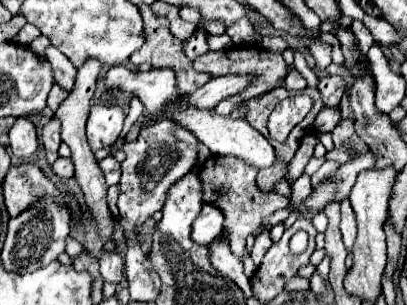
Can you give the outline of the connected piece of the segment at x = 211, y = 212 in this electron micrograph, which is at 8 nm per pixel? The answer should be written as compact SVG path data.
M203 204L203 210L193 224L193 240L197 244L213 242L223 230L223 220L225 220L225 216L217 206Z

